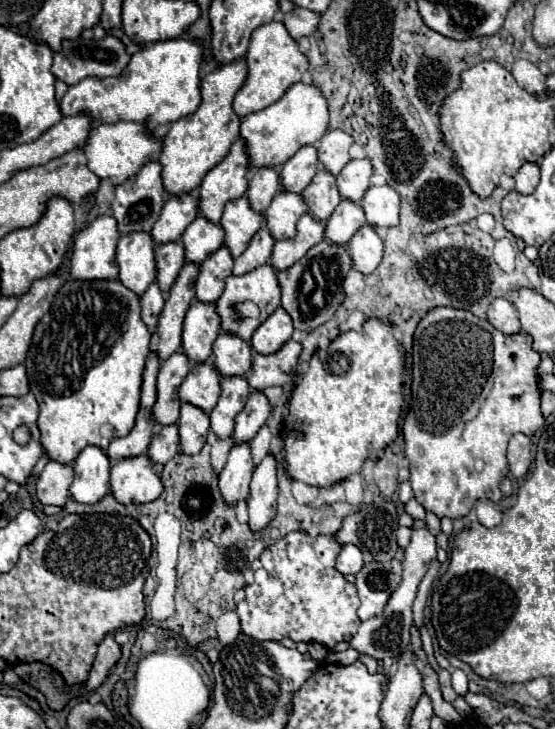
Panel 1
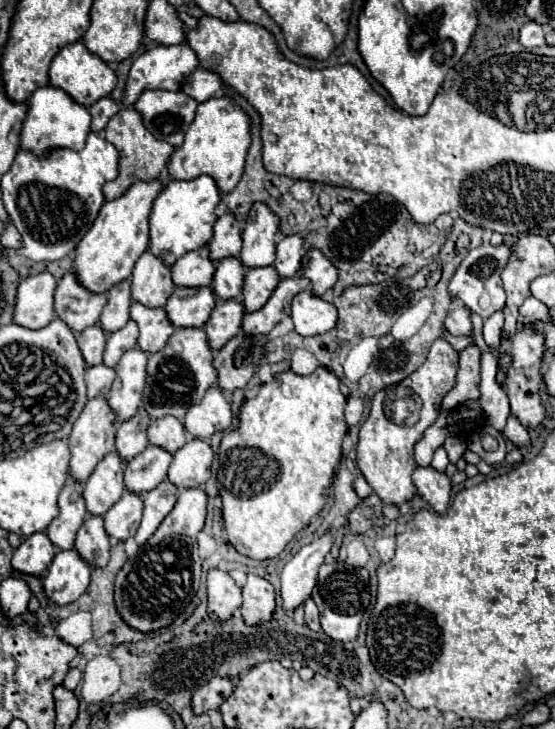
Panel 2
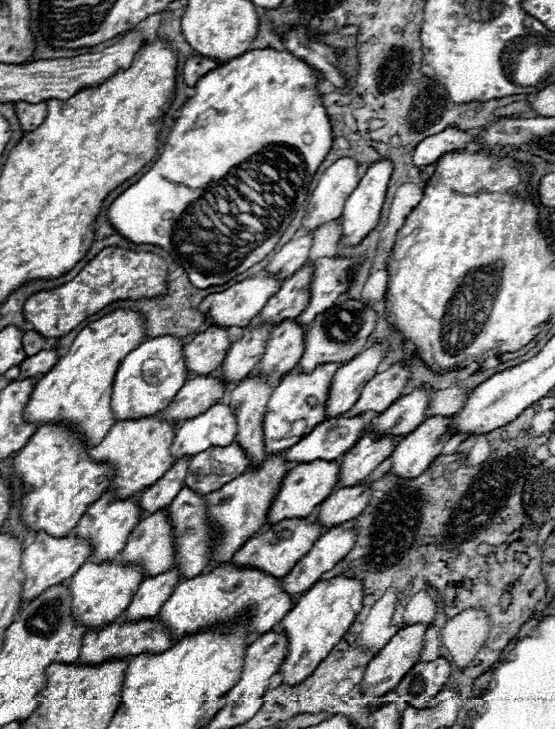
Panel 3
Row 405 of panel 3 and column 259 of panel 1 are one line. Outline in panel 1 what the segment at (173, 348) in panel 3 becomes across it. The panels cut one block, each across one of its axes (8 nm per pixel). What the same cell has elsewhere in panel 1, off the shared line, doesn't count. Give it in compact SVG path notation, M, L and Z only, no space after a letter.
M292 84L288 92L272 106L248 114L240 124L240 138L246 142L248 166L282 166L302 146L316 144L328 128L328 106L320 90L312 84Z

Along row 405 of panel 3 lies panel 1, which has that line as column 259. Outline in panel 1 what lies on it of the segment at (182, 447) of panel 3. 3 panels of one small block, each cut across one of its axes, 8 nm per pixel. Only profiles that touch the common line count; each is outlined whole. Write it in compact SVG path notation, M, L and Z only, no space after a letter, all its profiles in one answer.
M244 196L238 200L230 200L224 206L224 214L220 220L220 228L224 230L222 246L230 250L232 258L238 258L246 250L250 238L260 230L262 222L264 216L256 214Z

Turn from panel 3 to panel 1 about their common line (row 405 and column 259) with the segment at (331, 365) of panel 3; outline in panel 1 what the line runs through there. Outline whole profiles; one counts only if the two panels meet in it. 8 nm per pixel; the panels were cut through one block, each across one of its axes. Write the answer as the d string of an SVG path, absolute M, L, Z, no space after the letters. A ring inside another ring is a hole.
M260 266L244 276L228 276L226 278L226 288L222 296L216 300L216 314L220 316L220 328L222 332L236 334L238 338L244 338L244 342L250 342L254 330L280 306L280 286L276 280L276 270L272 266ZM244 300L252 300L260 308L258 318L244 318L240 312L240 304Z

